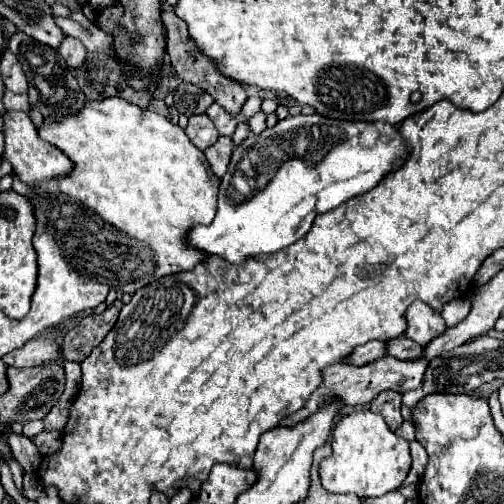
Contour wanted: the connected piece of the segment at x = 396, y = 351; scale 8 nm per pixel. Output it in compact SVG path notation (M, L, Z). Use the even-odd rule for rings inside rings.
M399 336L399 338L393 338L389 340L389 354L395 356L395 358L401 358L401 360L415 360L415 358L421 358L423 356L423 346L415 344L413 340L405 338L405 336Z

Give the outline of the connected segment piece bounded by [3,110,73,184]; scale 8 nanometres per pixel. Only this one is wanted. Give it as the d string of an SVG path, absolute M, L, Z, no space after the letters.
M9 110L9 112L5 112L3 122L5 122L5 128L3 128L3 132L5 132L5 160L9 160L13 164L15 174L19 176L21 182L41 184L43 180L71 176L73 162L63 152L59 152L59 148L55 148L53 144L47 144L45 140L39 138L39 132L27 112L11 112Z

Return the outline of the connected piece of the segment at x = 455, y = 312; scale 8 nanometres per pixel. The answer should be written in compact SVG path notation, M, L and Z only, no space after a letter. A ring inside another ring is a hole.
M463 298L463 300L453 300L453 302L449 302L449 304L443 308L441 316L445 318L447 326L453 326L453 324L465 320L467 312L471 312L471 300L469 300L469 298Z

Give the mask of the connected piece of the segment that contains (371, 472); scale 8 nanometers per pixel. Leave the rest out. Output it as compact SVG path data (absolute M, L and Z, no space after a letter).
M361 410L343 416L333 430L333 456L325 458L319 466L321 484L333 494L353 492L359 498L377 498L387 492L399 490L411 470L409 442L389 430L383 416Z

